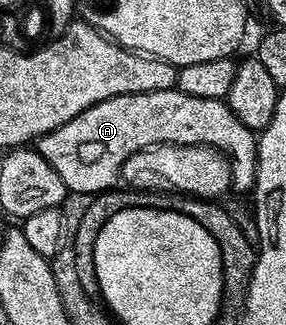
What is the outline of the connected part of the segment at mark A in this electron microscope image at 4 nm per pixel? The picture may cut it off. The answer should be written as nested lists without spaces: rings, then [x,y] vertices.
[[[174,89],[99,101],[91,109],[83,109],[79,117],[71,117],[67,125],[59,125],[51,134],[42,135],[36,140],[35,150],[63,177],[65,188],[92,197],[114,190],[121,179],[124,162],[140,150],[161,143],[209,146],[221,151],[232,163],[232,190],[252,192],[257,181],[257,140],[255,132],[235,117],[225,99],[191,97]]]

